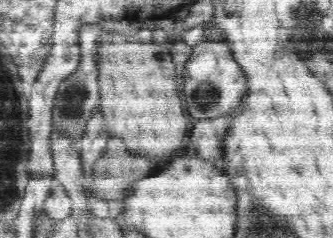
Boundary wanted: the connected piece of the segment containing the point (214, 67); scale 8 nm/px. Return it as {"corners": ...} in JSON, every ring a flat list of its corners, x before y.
{"corners":[[215,34,192,46,191,54,183,71,185,111,191,114,192,120,231,114,235,106,239,106,251,92,247,72,233,56,235,54,233,44,225,40,221,34,219,36]]}

